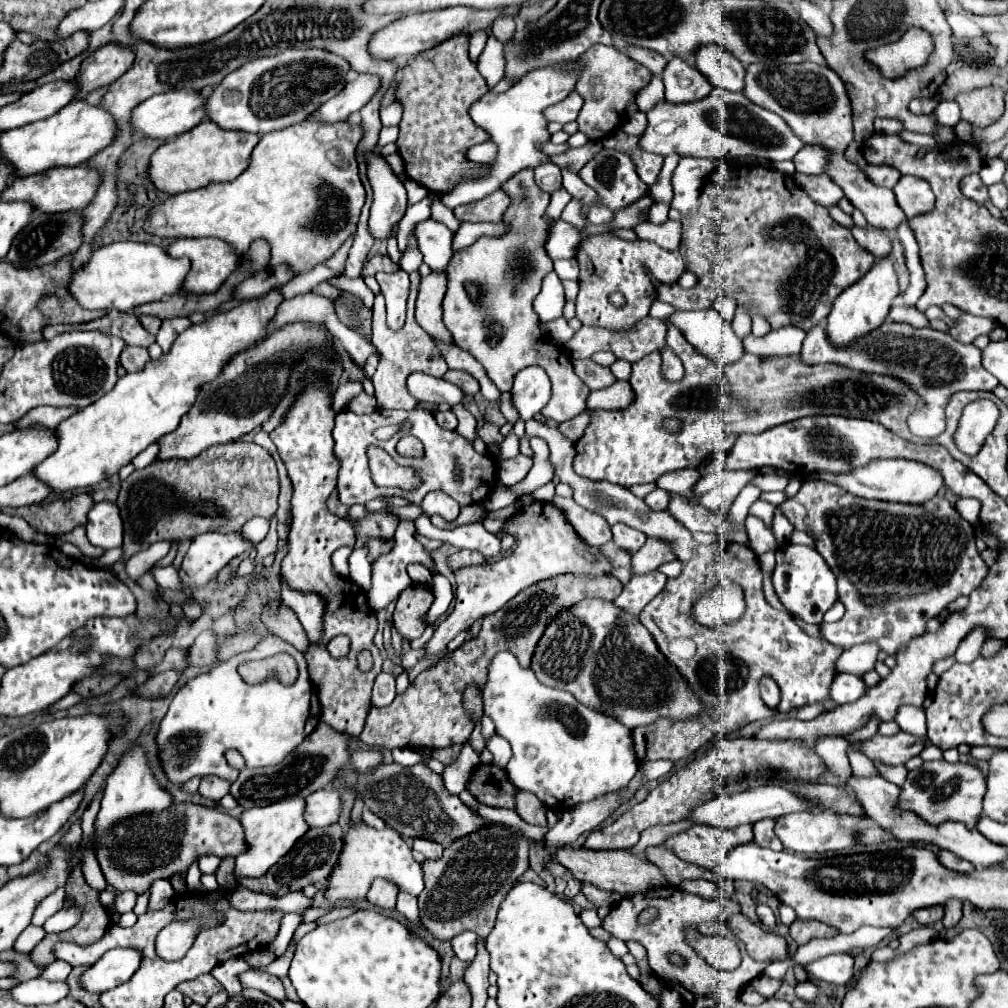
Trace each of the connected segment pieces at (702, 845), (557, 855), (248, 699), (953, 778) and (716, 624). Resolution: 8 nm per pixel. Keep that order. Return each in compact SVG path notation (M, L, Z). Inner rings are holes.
M696 825L682 833L668 837L662 847L672 851L678 859L694 863L702 869L718 869L734 847L752 841L752 825L740 825L736 829L708 829L708 825Z
M542 843L542 847L548 851L552 859L562 863L578 881L582 883L592 883L600 889L606 891L616 891L622 897L624 895L634 895L634 893L644 893L644 889L660 887L666 885L664 877L660 877L660 869L646 861L640 855L634 855L630 851L592 851L592 849L572 849L572 847L550 847Z
M264 637L252 651L238 653L224 663L218 663L210 673L190 679L172 699L166 717L160 721L156 743L166 779L182 785L192 777L218 777L234 783L238 769L226 763L226 751L236 749L248 769L270 767L284 761L302 739L316 727L318 711L316 697L306 671L304 655L290 643L278 637ZM276 653L290 653L298 663L298 679L292 685L282 685L274 675L258 685L248 685L238 675L238 665L250 659L264 659Z
M942 761L924 763L920 769L908 771L904 785L900 787L898 807L912 811L928 825L940 825L944 821L962 821L968 827L976 827L976 819L982 813L982 799L986 793L986 779L980 769L968 763L950 765Z
M722 579L712 591L708 591L692 605L692 619L702 627L722 629L738 621L744 611L746 603L740 585L730 579Z

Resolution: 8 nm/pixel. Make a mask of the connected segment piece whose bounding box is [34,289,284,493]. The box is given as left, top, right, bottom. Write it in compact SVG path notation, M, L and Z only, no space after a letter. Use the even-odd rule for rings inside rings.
M272 289L262 297L246 299L230 311L216 311L202 323L190 325L176 337L168 353L148 361L142 371L126 373L100 401L88 405L76 417L62 421L56 429L58 451L42 461L34 469L34 475L54 493L62 493L76 487L92 487L118 473L140 451L178 427L180 419L194 405L202 385L214 381L234 355L254 347L268 335L268 323L282 301L282 291Z

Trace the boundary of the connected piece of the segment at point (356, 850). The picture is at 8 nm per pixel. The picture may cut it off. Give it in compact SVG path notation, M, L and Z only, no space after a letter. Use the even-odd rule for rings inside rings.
M360 823L360 827L350 829L348 837L346 837L346 845L340 853L340 861L336 863L330 881L328 881L328 899L332 901L332 907L338 905L340 899L362 899L366 897L372 881L376 877L384 877L390 879L398 885L398 889L408 891L412 895L418 895L424 887L424 873L420 863L414 861L410 847L402 841L402 837L394 831L394 829L370 829L364 823Z

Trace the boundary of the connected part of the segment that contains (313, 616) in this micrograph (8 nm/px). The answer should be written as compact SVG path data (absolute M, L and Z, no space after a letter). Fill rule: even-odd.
M282 587L280 597L286 605L290 605L300 623L304 625L310 644L316 644L322 638L322 615L324 613L324 600L322 597L312 597L312 593L288 593Z

